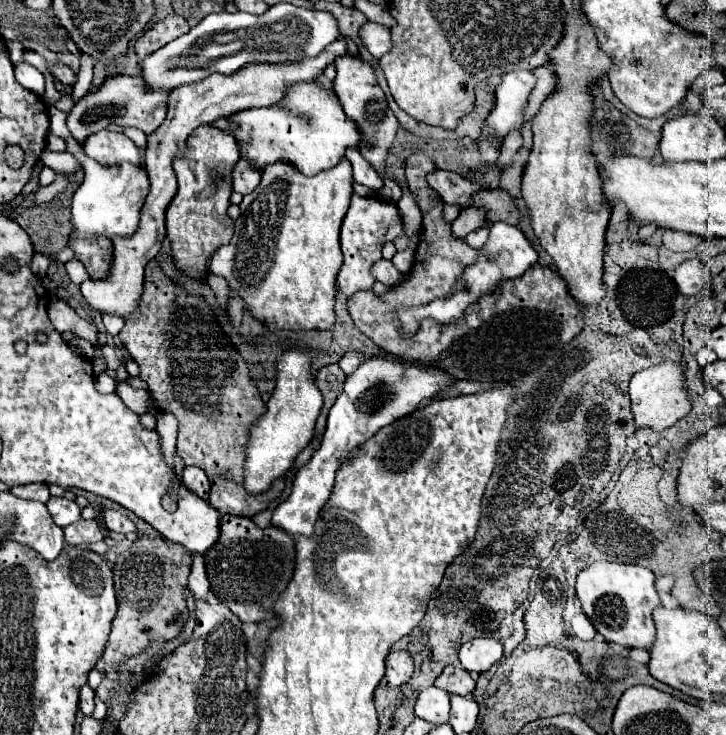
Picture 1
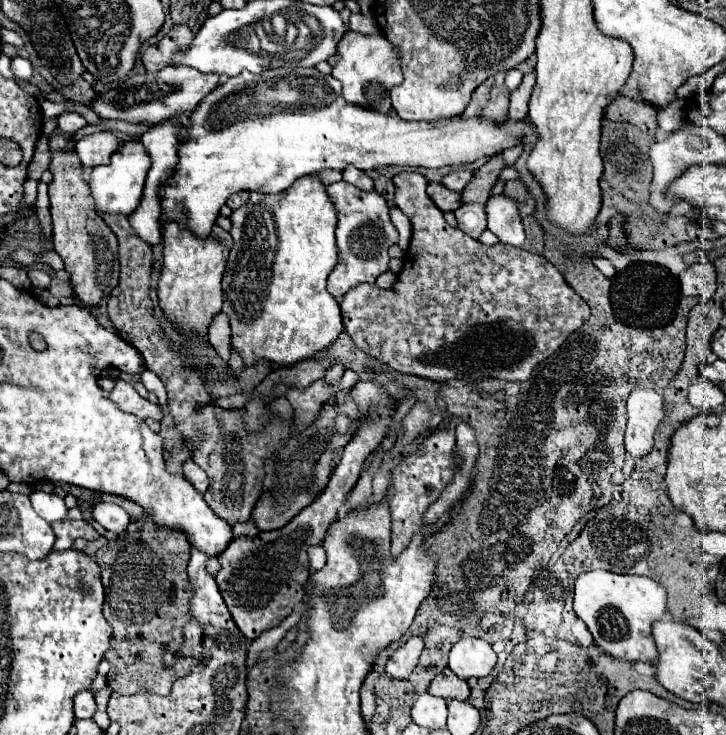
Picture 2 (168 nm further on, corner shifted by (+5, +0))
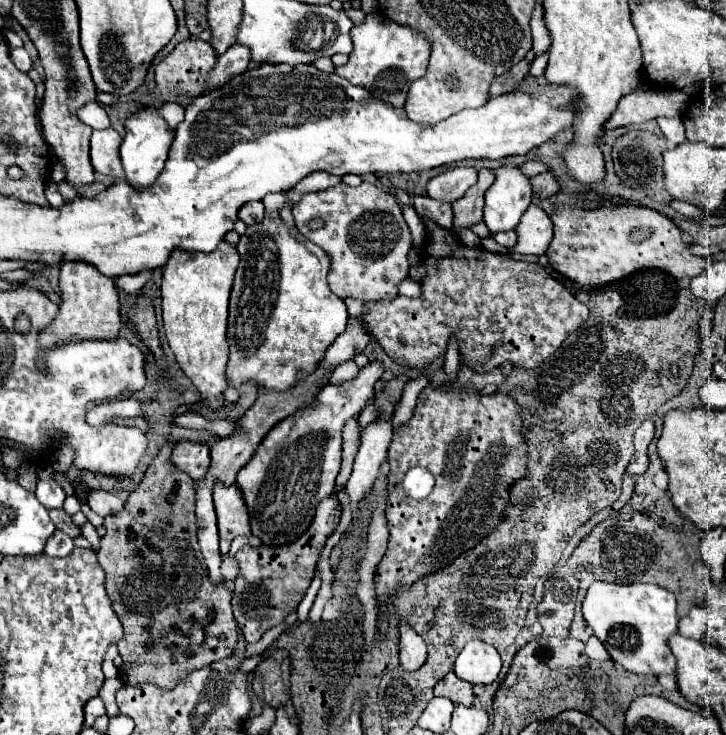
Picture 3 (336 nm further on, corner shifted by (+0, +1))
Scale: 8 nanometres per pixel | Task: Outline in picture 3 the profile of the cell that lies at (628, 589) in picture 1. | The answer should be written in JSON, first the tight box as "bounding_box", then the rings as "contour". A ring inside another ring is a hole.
{"bounding_box":[583,581,677,675],"contour":[[[595,581],[587,597],[583,601],[583,617],[587,625],[593,629],[595,637],[605,645],[611,659],[621,663],[627,671],[637,675],[675,675],[677,671],[677,659],[669,649],[669,639],[677,633],[677,609],[675,609],[675,595],[659,585],[645,585],[645,583],[633,583],[633,585],[615,585],[615,583],[601,583]]]}

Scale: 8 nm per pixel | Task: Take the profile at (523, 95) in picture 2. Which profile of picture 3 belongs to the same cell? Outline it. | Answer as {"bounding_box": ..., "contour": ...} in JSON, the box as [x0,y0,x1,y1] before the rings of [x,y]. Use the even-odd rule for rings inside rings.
{"bounding_box":[530,3,552,56],"contour":[[[542,3],[537,4],[534,8],[530,26],[533,38],[532,50],[534,51],[535,56],[537,56],[548,51],[552,43],[550,32],[547,29],[544,20],[544,8]]]}

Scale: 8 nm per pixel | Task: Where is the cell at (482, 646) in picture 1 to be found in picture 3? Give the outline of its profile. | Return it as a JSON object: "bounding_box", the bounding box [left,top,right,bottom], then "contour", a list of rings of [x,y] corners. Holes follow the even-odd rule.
{"bounding_box":[455,641,501,685],"contour":[[[469,641],[455,661],[455,675],[471,685],[489,685],[501,671],[497,649],[483,641]]]}

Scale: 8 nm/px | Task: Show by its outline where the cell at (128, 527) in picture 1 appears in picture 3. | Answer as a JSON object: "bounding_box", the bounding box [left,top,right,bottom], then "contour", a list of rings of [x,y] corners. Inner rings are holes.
{"bounding_box":[87,489,123,517],"contour":[[[101,489],[91,491],[89,497],[87,497],[87,503],[89,503],[89,507],[91,507],[97,515],[101,515],[101,517],[113,515],[113,513],[121,511],[121,507],[123,507],[123,501],[121,501],[119,497],[115,497],[113,493],[101,491]]]}

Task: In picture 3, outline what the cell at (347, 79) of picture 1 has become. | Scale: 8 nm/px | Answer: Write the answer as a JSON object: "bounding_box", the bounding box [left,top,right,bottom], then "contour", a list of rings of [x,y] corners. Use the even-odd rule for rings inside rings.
{"bounding_box":[335,13,431,107],"contour":[[[369,13],[363,23],[351,29],[353,51],[343,67],[335,67],[335,73],[351,81],[353,85],[365,87],[375,93],[377,99],[391,103],[393,107],[403,107],[407,91],[413,79],[421,79],[427,73],[427,63],[431,55],[431,43],[419,29],[399,25],[381,13]]]}

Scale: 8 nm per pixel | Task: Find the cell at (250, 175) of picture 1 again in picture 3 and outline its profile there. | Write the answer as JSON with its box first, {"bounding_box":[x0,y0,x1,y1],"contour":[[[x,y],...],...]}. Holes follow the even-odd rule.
{"bounding_box":[239,201,265,225],"contour":[[[261,201],[245,203],[245,207],[241,207],[241,211],[239,211],[239,219],[241,219],[245,225],[261,223],[263,217],[265,217],[265,207],[263,207]]]}

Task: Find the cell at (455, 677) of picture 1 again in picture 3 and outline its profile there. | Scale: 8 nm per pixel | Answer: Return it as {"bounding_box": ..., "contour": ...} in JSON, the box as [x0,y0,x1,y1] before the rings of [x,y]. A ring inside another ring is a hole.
{"bounding_box":[435,671,473,705],"contour":[[[453,671],[447,673],[437,685],[435,685],[435,695],[437,697],[447,697],[449,701],[457,703],[457,705],[473,705],[473,685],[469,685],[467,681],[461,681]]]}

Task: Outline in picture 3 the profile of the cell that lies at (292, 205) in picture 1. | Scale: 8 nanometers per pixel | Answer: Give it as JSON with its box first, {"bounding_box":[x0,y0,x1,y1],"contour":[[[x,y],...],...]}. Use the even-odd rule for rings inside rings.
{"bounding_box":[227,193,349,391],"contour":[[[285,193],[267,195],[263,203],[265,203],[263,223],[247,227],[247,233],[239,239],[237,245],[241,263],[235,275],[229,301],[227,377],[233,389],[239,389],[243,383],[251,381],[265,391],[287,391],[289,387],[295,387],[301,377],[317,369],[329,345],[337,339],[337,335],[345,331],[349,315],[343,299],[339,299],[327,287],[329,257],[321,251],[321,247],[317,247],[297,231],[289,231],[285,223],[279,219],[279,205],[287,203]]]}

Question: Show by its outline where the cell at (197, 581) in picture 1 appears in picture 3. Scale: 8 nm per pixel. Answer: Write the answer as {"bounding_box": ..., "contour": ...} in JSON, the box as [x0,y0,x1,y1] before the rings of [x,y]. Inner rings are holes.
{"bounding_box":[221,557,239,581],"contour":[[[223,557],[223,565],[221,565],[221,573],[223,573],[223,577],[227,579],[227,581],[235,581],[237,579],[237,571],[239,569],[239,565],[237,565],[237,561],[235,561],[235,557]]]}

